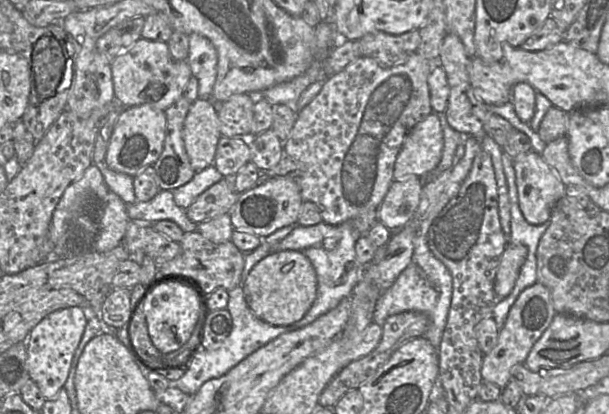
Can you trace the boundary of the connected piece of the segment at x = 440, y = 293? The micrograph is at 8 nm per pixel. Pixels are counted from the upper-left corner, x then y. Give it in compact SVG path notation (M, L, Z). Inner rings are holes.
M426 217L419 221L414 238L414 251L409 265L400 273L390 288L378 299L373 321L382 326L385 320L394 314L416 311L426 314L429 326L424 337L437 349L447 323L452 297L452 276L448 268L431 252L428 245L428 230L435 217Z

